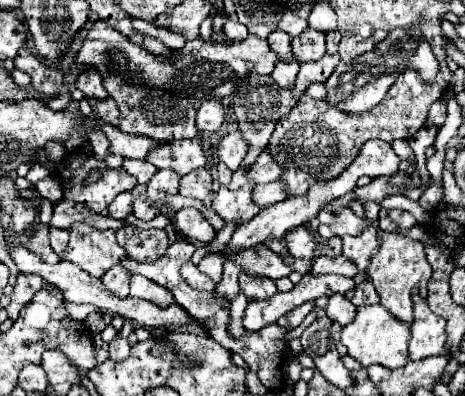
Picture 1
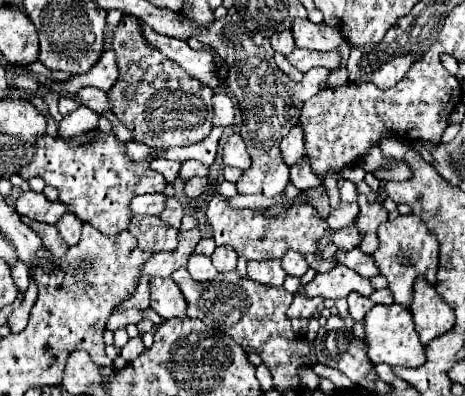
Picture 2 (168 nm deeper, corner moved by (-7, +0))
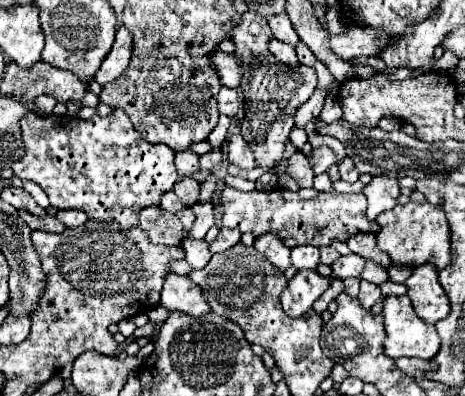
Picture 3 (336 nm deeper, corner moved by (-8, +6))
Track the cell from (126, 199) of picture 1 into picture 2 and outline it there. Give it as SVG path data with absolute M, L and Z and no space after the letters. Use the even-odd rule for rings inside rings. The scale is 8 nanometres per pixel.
M145 194L145 196L135 196L131 200L131 214L159 214L163 210L163 200L165 194Z

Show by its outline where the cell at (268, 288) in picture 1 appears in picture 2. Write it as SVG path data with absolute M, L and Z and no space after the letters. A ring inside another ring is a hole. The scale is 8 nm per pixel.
M263 260L263 262L247 262L247 274L253 282L265 286L283 286L285 272L281 268L281 260Z

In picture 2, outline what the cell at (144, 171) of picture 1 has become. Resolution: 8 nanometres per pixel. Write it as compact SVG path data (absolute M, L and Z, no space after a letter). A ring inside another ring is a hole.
M151 160L151 170L159 172L167 182L175 182L179 168L179 164L171 164L169 160Z

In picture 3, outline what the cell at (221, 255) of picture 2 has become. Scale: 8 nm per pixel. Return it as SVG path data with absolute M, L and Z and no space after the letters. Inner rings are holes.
M222 228L218 238L210 244L210 252L216 254L216 252L224 252L228 248L232 248L234 244L240 242L240 232L238 230L228 230L228 228Z

